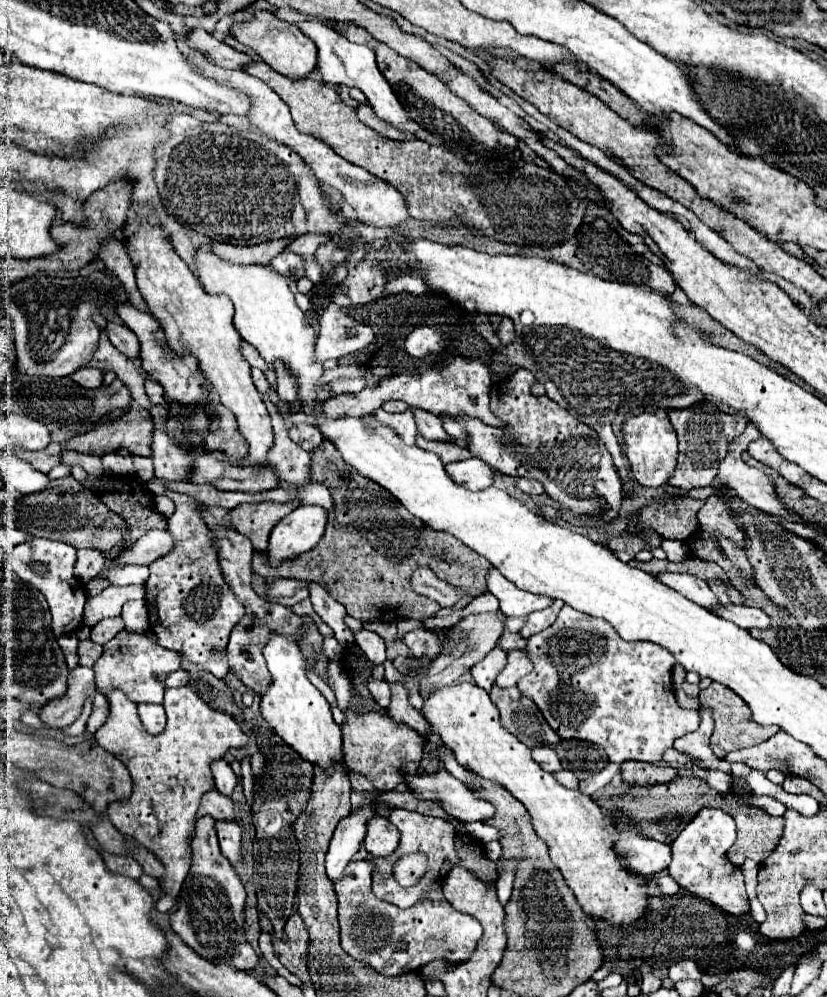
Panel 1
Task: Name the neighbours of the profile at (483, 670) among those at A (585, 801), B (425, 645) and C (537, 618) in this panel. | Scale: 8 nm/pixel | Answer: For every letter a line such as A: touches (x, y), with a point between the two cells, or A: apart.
A: touches (481, 688)
B: apart
C: apart

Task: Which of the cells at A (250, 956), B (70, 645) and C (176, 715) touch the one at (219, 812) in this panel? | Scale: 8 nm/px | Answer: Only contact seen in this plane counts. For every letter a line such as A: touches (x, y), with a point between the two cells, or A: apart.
A: touches (207, 815)
B: apart
C: touches (200, 800)

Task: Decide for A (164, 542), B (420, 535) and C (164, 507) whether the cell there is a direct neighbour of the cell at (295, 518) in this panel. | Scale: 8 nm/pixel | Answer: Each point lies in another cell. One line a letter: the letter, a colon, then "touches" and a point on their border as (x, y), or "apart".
A: apart
B: touches (317, 542)
C: apart

